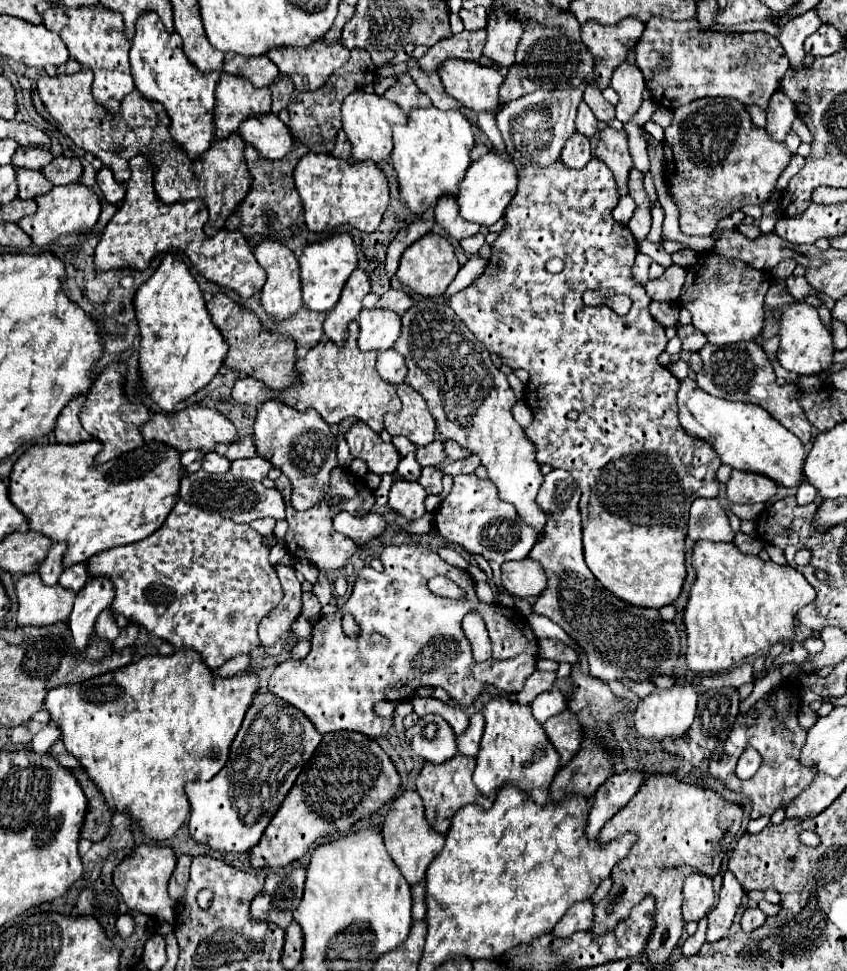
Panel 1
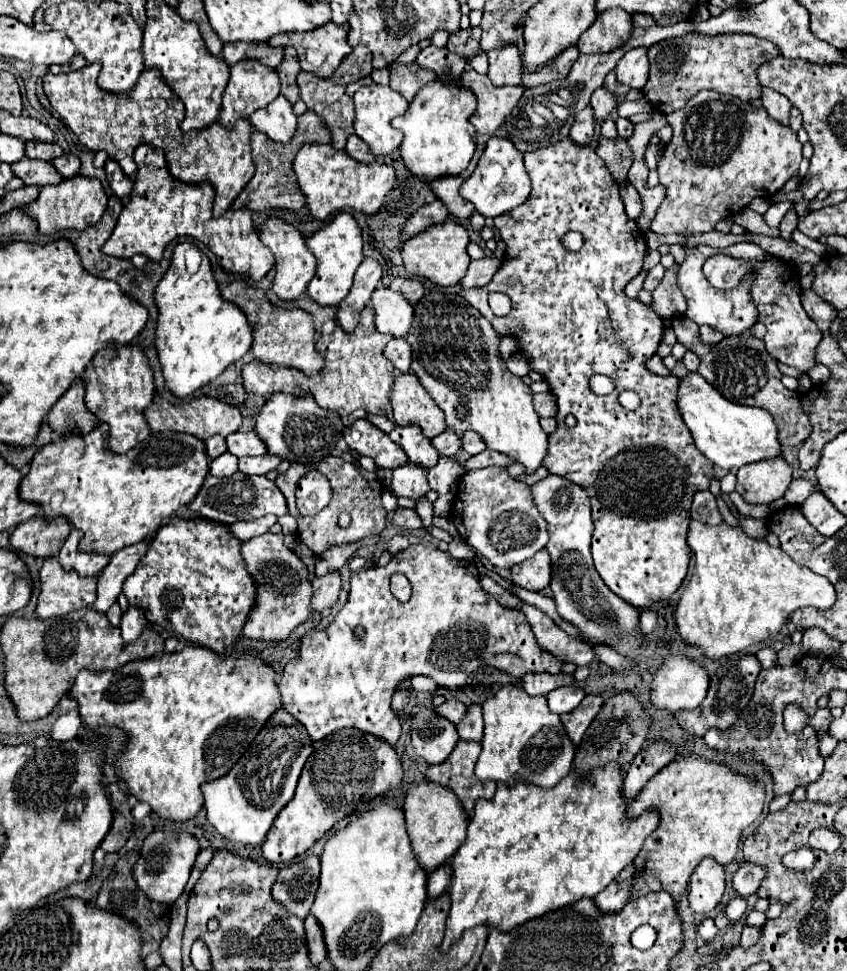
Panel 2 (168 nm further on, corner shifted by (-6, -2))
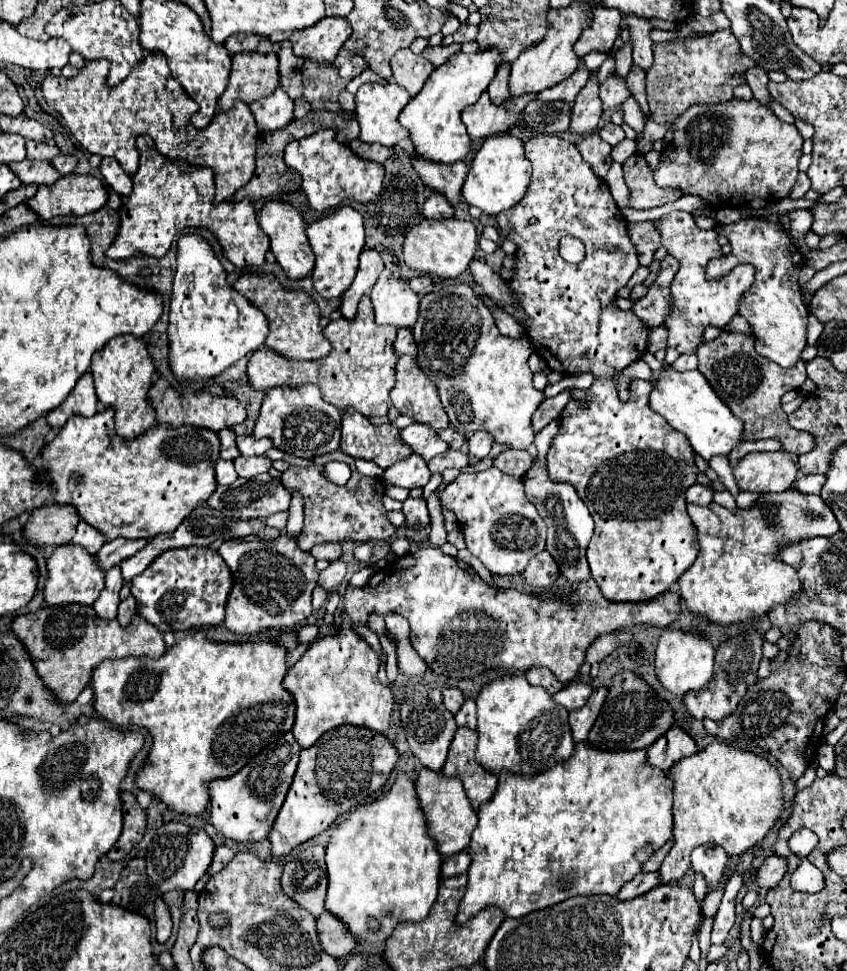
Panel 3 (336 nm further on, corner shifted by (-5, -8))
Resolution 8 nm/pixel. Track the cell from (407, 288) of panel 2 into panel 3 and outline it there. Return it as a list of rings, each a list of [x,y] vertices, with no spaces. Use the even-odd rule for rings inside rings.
[[[420,275],[420,277],[414,277],[410,279],[410,289],[418,295],[418,297],[424,297],[428,295],[432,289],[434,289],[434,281],[428,277],[428,275]]]

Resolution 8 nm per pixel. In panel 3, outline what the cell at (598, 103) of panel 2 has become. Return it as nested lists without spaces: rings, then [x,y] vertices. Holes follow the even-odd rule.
[[[610,75],[610,79],[606,79],[606,83],[600,85],[600,99],[602,99],[604,111],[618,109],[628,97],[630,97],[630,91],[626,89],[626,83],[616,79],[614,75]]]

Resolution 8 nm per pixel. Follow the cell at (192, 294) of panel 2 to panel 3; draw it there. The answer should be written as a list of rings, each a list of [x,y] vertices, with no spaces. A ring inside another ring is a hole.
[[[182,235],[178,239],[168,325],[168,363],[174,377],[180,383],[208,381],[262,347],[266,335],[268,319],[226,283],[226,273],[212,247],[198,235]]]

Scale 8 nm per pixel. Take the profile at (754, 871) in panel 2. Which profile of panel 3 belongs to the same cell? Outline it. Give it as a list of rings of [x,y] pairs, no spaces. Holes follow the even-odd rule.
[[[770,855],[764,859],[764,863],[752,871],[752,881],[760,887],[760,889],[772,889],[780,883],[780,879],[786,875],[786,861],[782,857]]]

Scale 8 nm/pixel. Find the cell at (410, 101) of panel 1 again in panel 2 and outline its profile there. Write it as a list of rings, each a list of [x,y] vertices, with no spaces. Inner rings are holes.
[[[391,63],[389,71],[391,71],[391,83],[389,83],[391,89],[399,91],[407,101],[411,101],[423,85],[427,85],[429,81],[435,79],[435,73],[431,73],[429,69],[423,69],[415,63],[411,63],[411,65]]]

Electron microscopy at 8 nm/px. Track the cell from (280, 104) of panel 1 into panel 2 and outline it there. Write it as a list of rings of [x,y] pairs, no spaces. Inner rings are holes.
[[[287,45],[285,57],[277,69],[281,79],[281,93],[287,97],[287,101],[295,103],[299,99],[299,87],[297,87],[297,75],[299,75],[299,59],[295,57],[295,49]]]

